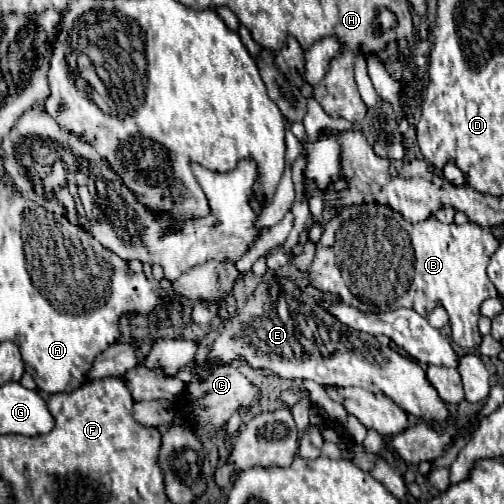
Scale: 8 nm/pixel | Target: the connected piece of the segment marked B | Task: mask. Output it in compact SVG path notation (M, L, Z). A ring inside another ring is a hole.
M380 203L346 205L338 209L336 219L340 219L340 229L334 235L336 263L346 279L348 289L352 291L354 297L368 303L368 311L394 311L406 307L426 317L436 305L442 305L450 317L452 341L464 351L472 351L480 345L482 341L482 335L478 331L480 305L486 299L498 295L494 283L486 275L488 259L498 247L498 239L488 229L482 229L472 221L464 225L456 223L446 225L440 223L434 215L430 215L420 223L408 223L400 213Z

